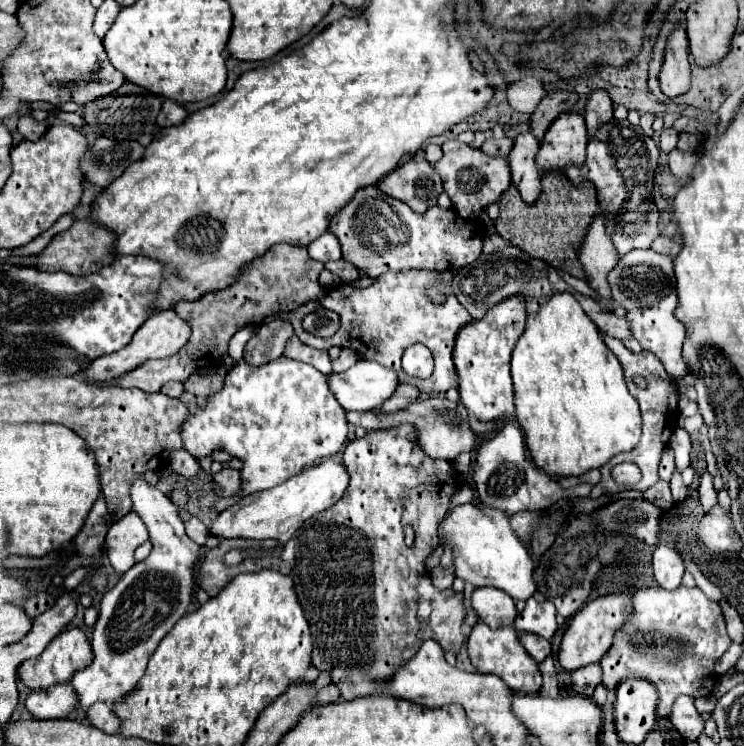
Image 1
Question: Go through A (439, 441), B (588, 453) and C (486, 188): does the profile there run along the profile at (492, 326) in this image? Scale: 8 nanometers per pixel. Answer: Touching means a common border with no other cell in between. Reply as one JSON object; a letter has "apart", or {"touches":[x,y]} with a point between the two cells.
{"A":{"touches":[467,418]},"B":{"touches":[510,367]},"C":"apart"}

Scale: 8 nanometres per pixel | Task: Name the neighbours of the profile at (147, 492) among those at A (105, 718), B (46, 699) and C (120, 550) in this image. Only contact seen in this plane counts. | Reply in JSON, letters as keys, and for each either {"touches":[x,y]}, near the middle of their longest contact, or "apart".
{"A":{"touches":[93,705]},"B":{"touches":[74,697]},"C":{"touches":[143,522]}}

